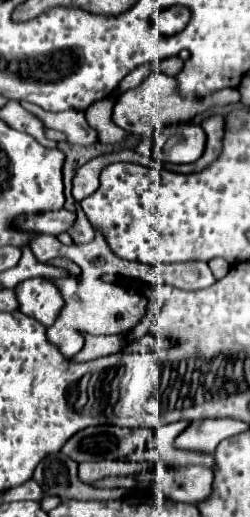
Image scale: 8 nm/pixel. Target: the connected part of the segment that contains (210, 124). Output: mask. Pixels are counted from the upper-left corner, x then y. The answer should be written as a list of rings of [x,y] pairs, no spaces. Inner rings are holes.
[[[213,115],[203,121],[203,129],[207,133],[207,147],[201,159],[189,165],[175,165],[175,163],[165,163],[165,169],[177,171],[177,173],[199,173],[205,167],[209,167],[223,151],[223,135],[225,135],[225,117]]]

